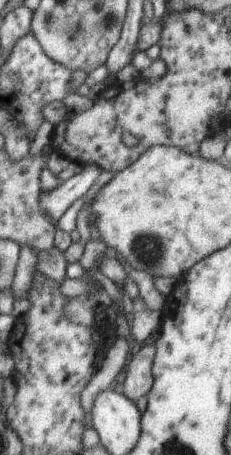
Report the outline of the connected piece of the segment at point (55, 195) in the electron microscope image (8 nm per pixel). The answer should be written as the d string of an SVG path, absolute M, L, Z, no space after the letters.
M87 164L82 167L79 174L66 181L59 181L53 190L43 192L39 197L42 213L47 214L51 220L59 220L67 209L85 193L100 175L101 168L95 164Z

